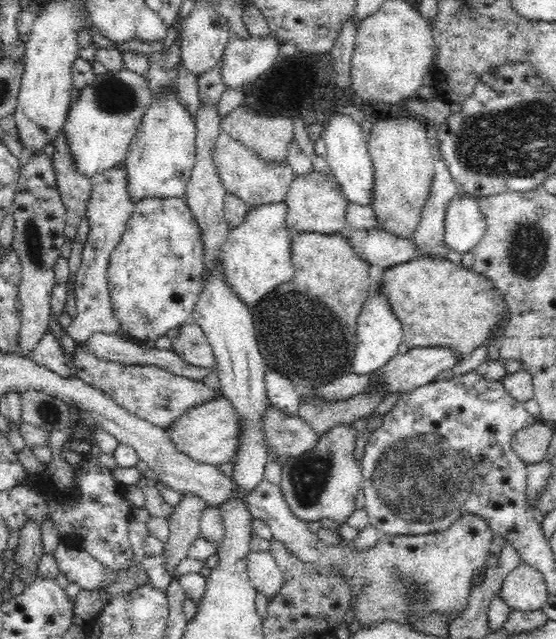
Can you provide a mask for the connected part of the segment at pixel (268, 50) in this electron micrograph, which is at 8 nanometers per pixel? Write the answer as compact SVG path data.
M274 32L265 37L249 36L245 39L230 36L220 60L226 87L241 90L243 84L253 82L272 68L272 64L280 59L283 43Z

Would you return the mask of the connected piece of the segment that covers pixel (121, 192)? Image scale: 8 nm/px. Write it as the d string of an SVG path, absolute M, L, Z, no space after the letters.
M125 164L103 170L91 178L91 195L85 208L89 231L73 286L77 313L67 331L67 339L76 344L87 342L94 337L94 334L119 335L121 333L121 323L114 313L114 305L110 297L108 266L111 252L120 242L127 222L132 216L134 203L128 193L128 173L126 173Z

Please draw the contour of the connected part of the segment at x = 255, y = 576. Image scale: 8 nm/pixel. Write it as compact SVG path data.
M248 551L246 568L256 592L262 592L269 600L278 594L283 574L270 551Z

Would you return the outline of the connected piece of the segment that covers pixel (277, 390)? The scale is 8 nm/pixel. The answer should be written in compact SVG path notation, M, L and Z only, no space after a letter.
M275 368L265 371L265 386L270 404L278 407L282 413L299 414L299 394L293 381Z

